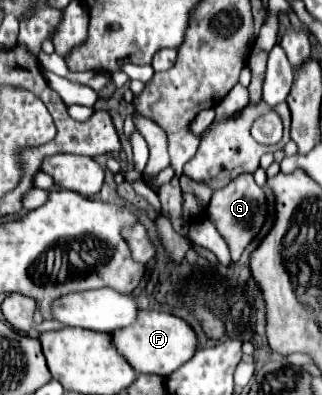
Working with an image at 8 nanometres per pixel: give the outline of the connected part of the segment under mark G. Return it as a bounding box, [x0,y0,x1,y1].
[207,173,269,261]

